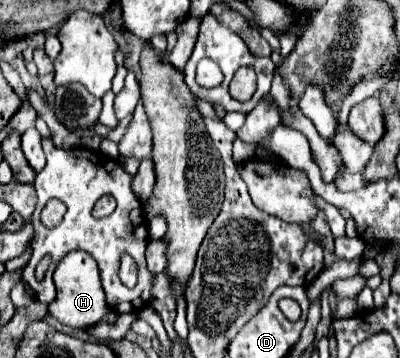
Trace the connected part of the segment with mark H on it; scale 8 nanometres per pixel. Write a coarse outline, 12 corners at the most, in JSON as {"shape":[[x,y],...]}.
{"shape":[[83,250],[55,268],[47,318],[89,330],[109,306],[95,260]]}

